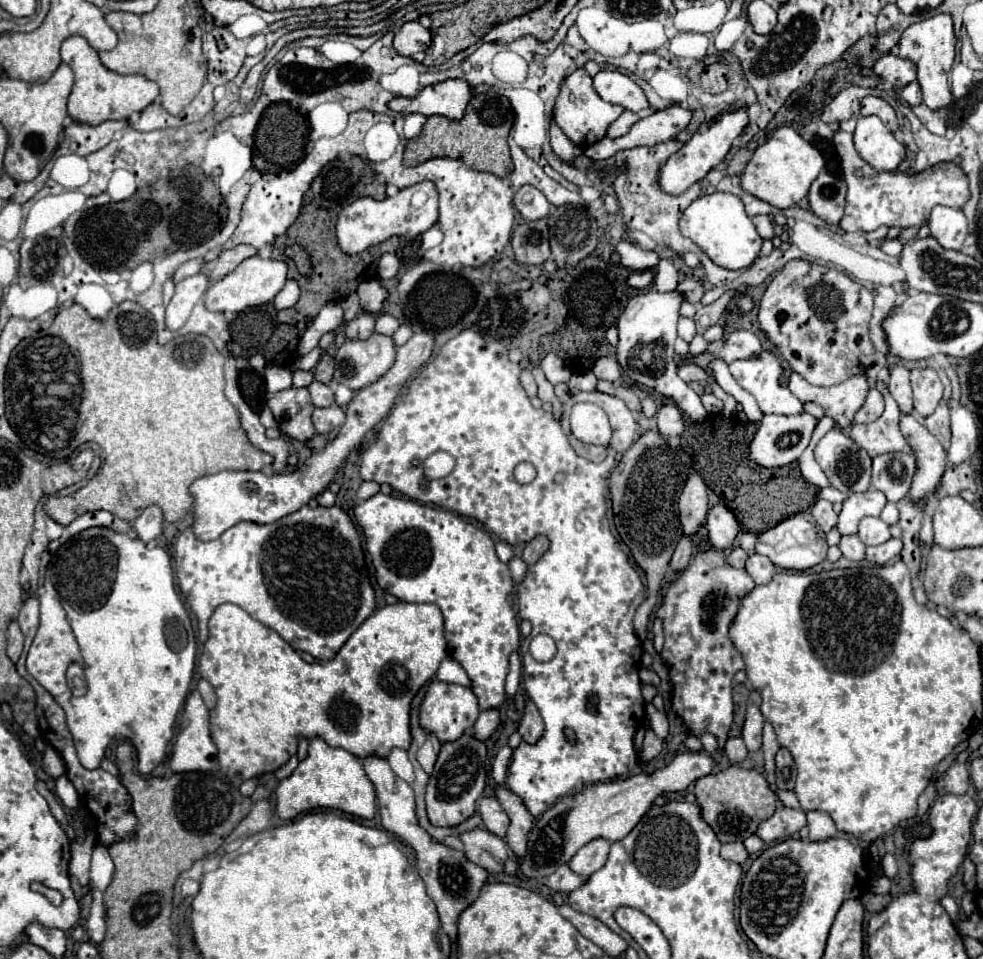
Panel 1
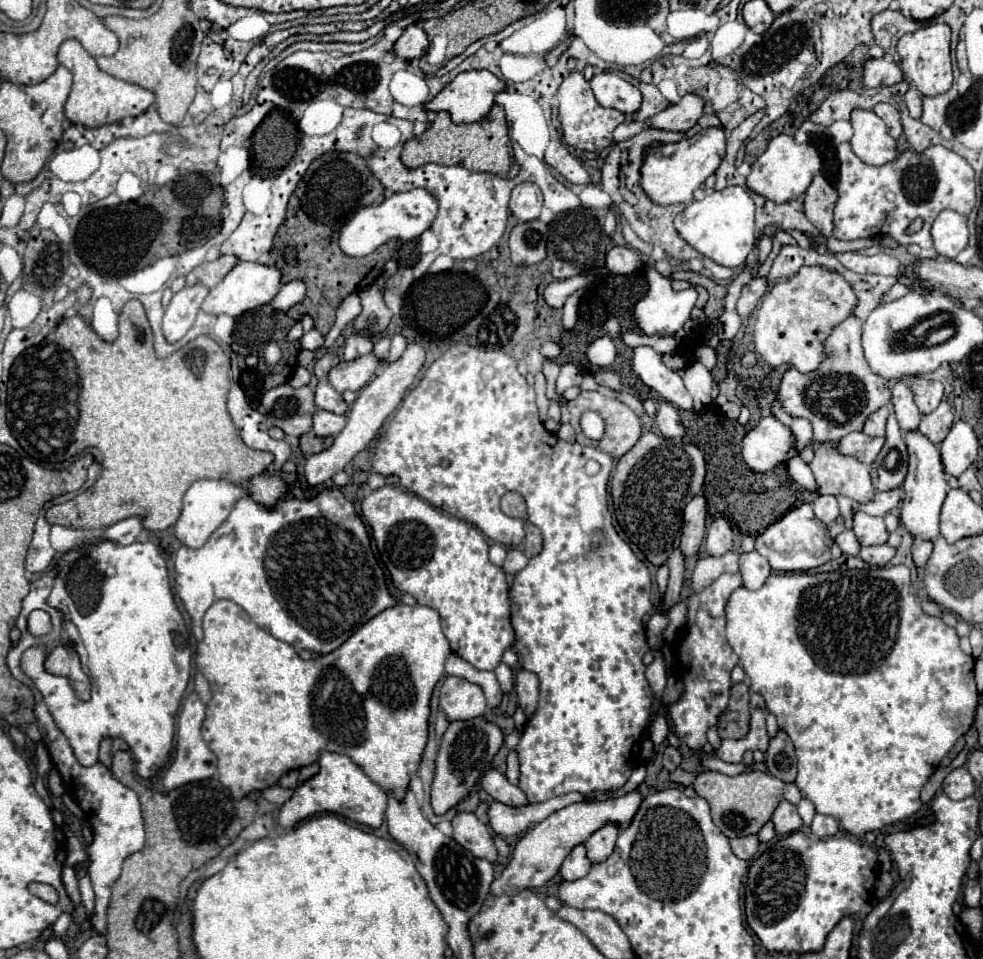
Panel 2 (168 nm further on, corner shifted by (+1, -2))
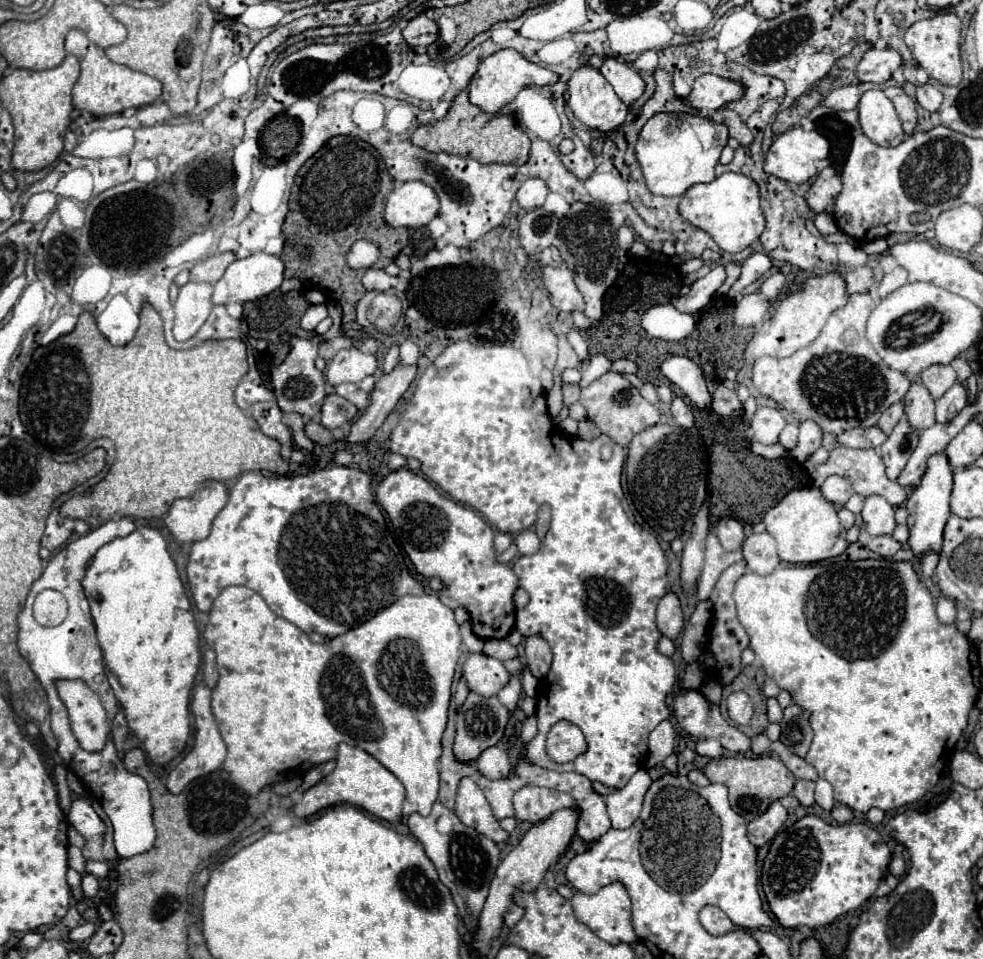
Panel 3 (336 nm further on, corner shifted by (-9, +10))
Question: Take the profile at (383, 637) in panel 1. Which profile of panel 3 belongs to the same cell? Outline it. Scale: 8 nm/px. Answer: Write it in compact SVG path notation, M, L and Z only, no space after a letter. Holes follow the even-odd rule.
M229 586L225 588L213 602L213 608L209 612L209 624L205 626L205 640L207 644L215 650L217 654L217 668L219 668L219 682L217 688L213 688L213 698L211 698L211 710L213 716L217 718L219 732L223 736L223 742L227 746L227 758L223 762L223 768L229 772L231 780L249 796L255 796L263 786L275 784L279 780L287 780L295 776L297 770L309 770L315 764L333 760L337 754L337 744L347 742L351 746L357 746L371 754L375 760L379 760L389 772L393 772L405 786L407 800L417 804L417 812L421 816L427 816L431 812L433 802L437 800L439 792L439 770L437 770L437 760L441 756L441 736L447 724L447 708L449 708L449 696L451 696L451 680L455 674L455 664L459 660L461 652L461 632L459 624L455 622L453 610L447 608L437 594L421 594L421 596L403 596L397 602L393 602L389 608L383 612L375 614L371 620L361 624L359 628L353 628L351 632L345 632L329 642L323 644L313 644L303 630L293 626L281 616L275 616L265 600L253 592L247 586Z

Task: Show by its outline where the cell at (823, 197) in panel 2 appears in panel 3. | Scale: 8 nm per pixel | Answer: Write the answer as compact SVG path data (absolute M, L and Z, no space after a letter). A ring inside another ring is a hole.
M829 166L829 168L825 168L823 172L819 172L819 176L815 178L815 182L811 184L807 204L809 204L809 208L811 208L815 214L819 214L819 212L831 214L839 192L841 192L839 174L835 172L835 168Z

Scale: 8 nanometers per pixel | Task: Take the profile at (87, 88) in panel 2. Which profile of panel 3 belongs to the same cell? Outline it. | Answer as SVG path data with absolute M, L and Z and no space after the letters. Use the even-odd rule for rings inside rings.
M71 30L65 38L65 50L79 58L81 64L81 76L77 84L73 86L73 106L77 110L87 110L93 116L109 116L119 114L127 108L141 108L151 102L155 102L161 96L161 82L143 74L135 72L127 66L115 64L105 56L105 50L95 46L85 32Z

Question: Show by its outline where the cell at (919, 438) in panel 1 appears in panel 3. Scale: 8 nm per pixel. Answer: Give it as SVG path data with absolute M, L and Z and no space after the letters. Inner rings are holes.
M943 452L933 454L927 458L927 470L921 478L921 482L915 486L913 494L907 498L905 506L909 512L909 546L917 556L923 556L927 550L941 550L943 544L943 528L951 516L949 512L949 496L951 496L951 488L953 488L953 472L949 466L949 460Z

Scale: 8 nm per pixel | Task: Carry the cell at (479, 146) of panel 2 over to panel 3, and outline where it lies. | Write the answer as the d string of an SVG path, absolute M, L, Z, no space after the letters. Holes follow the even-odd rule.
M465 90L455 96L455 100L451 102L451 108L443 120L419 126L413 132L411 142L429 152L447 152L447 154L457 154L457 156L469 156L483 164L503 162L503 164L517 164L517 166L527 162L529 146L531 146L527 134L521 130L521 126L517 126L517 122L511 114L483 112L481 108L477 108L469 102L469 96Z

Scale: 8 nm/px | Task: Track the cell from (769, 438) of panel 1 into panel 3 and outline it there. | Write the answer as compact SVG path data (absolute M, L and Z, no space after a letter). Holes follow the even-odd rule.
M771 406L757 408L757 412L751 418L753 438L757 442L761 442L761 444L777 444L779 442L779 434L781 434L781 430L785 426L787 426L787 420L781 414L781 410L771 408Z

